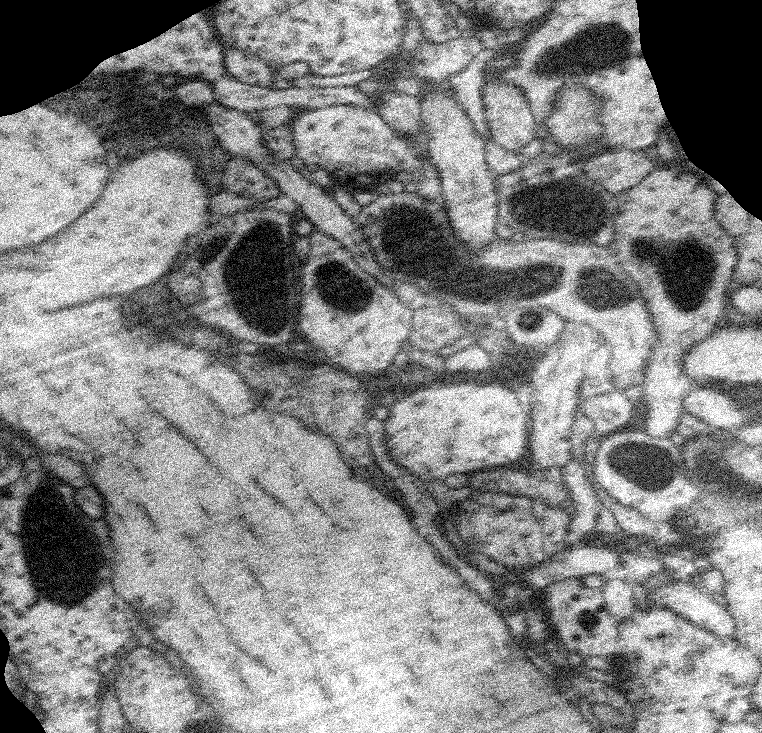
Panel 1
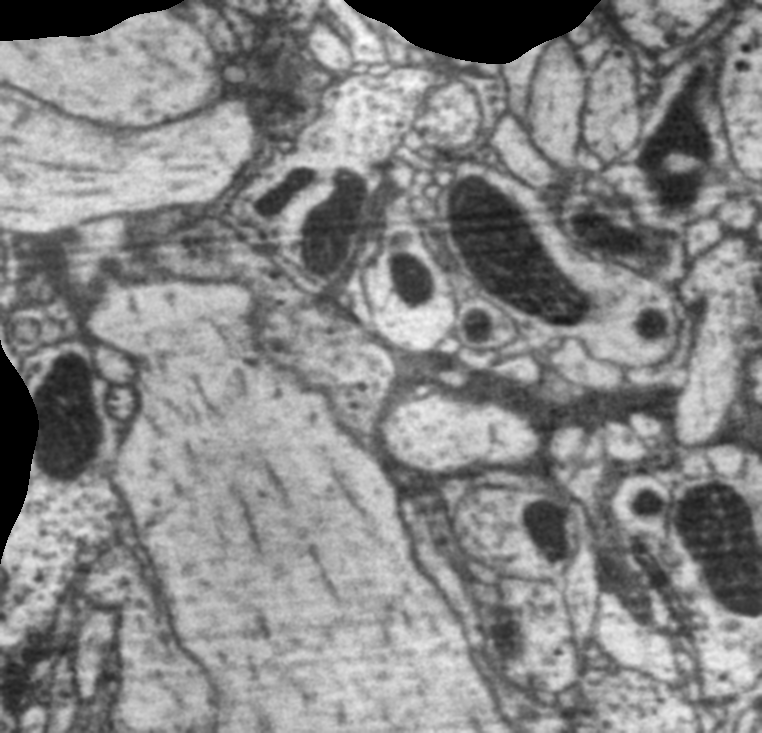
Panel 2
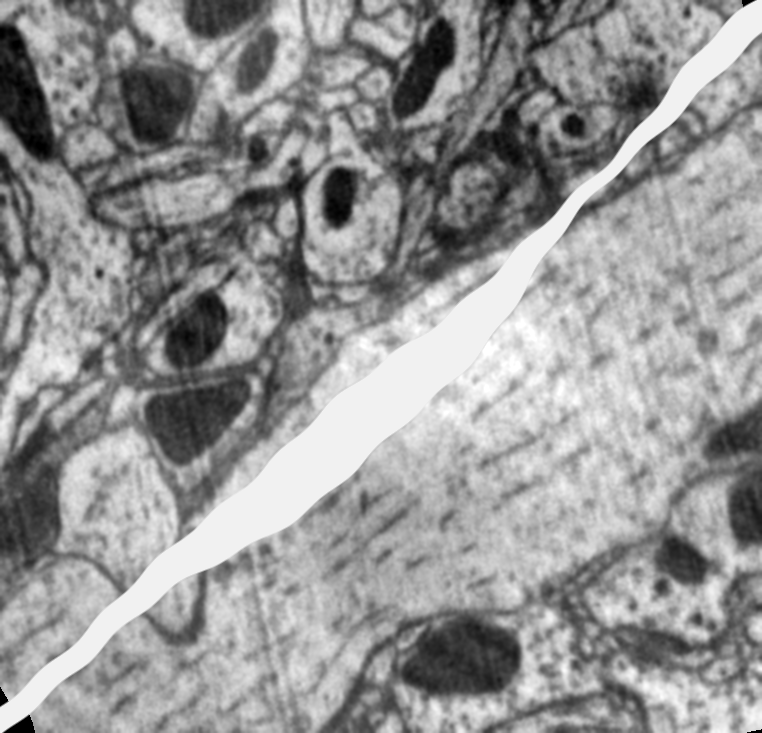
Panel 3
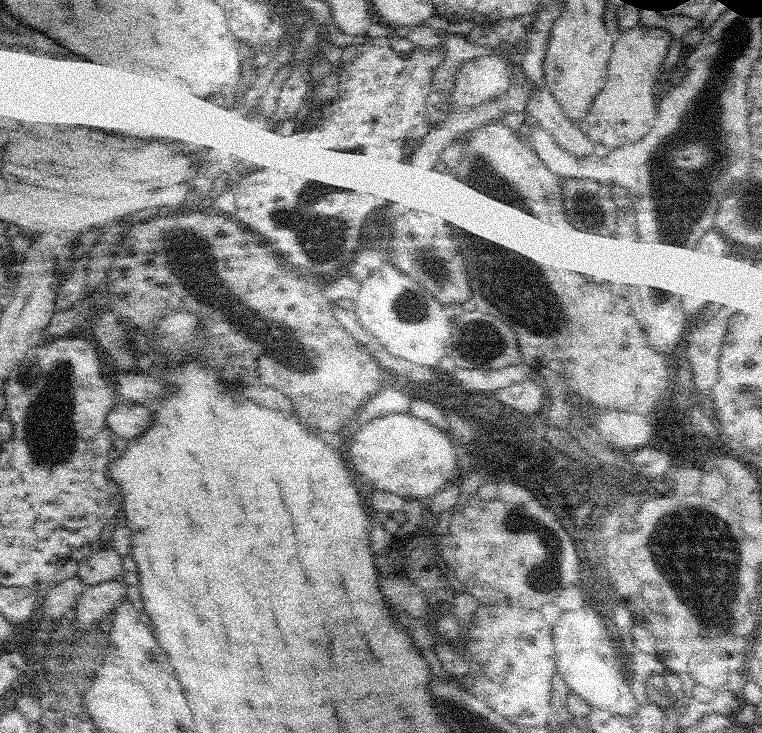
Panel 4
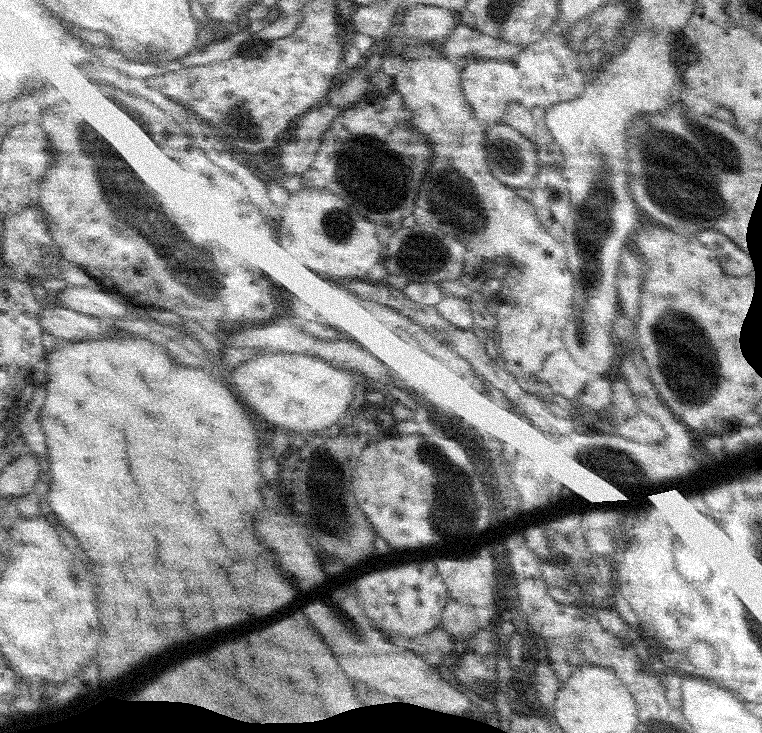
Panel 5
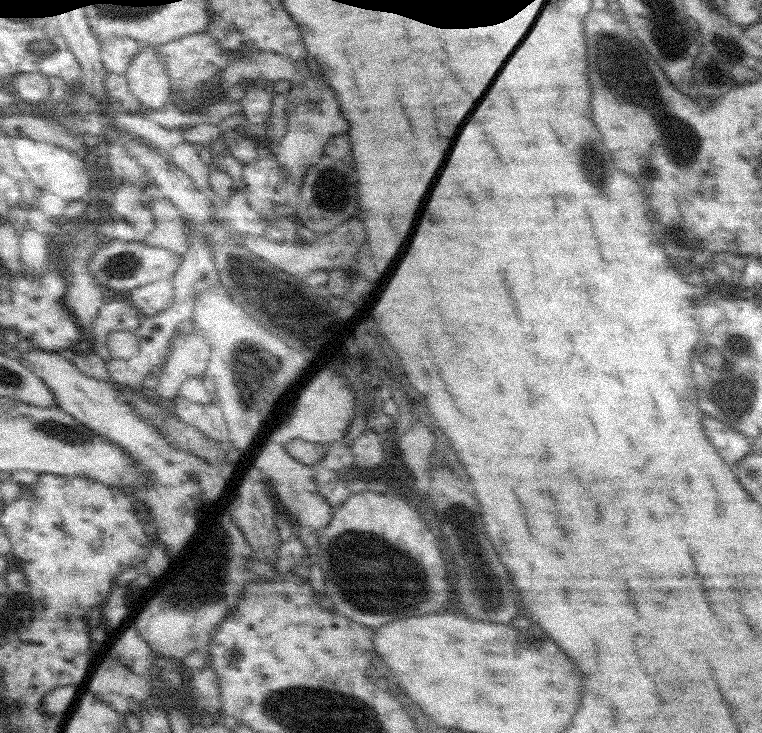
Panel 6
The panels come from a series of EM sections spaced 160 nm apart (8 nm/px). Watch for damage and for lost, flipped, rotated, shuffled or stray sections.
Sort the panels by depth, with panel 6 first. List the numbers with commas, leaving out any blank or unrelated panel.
6, 3, 1, 2, 4, 5

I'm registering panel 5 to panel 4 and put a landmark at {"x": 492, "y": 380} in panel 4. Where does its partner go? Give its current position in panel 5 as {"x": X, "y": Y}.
{"x": 422, "y": 295}

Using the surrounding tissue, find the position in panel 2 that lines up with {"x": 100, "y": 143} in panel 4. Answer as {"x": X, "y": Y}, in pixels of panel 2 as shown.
{"x": 94, "y": 132}

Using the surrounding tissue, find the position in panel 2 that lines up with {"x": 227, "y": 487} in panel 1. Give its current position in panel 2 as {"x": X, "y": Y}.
{"x": 244, "y": 422}

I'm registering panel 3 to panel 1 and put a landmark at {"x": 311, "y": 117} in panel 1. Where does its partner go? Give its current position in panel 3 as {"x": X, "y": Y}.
{"x": 46, "y": 355}

